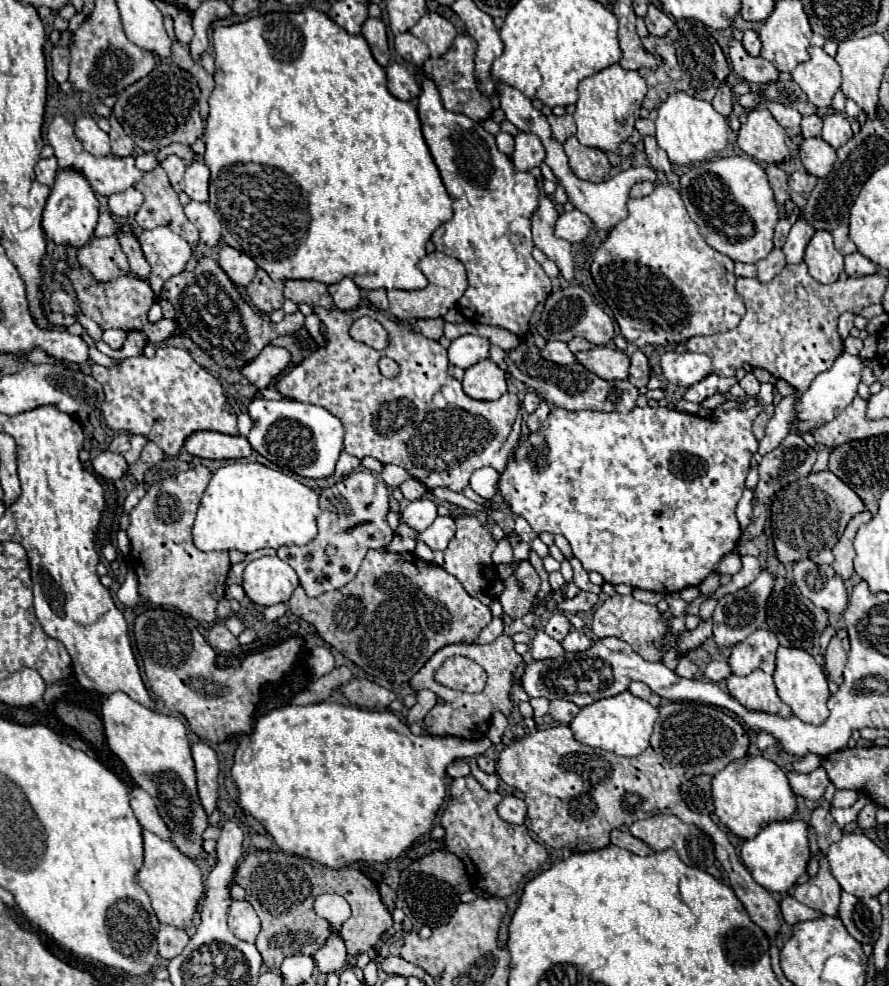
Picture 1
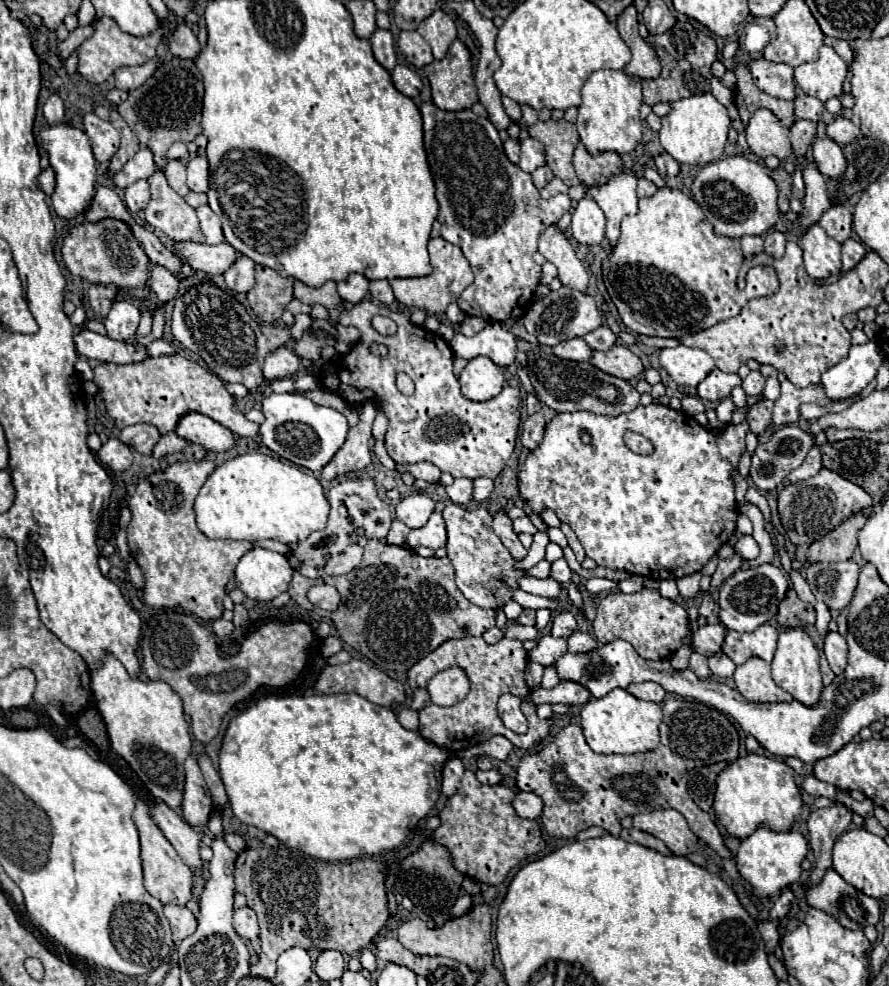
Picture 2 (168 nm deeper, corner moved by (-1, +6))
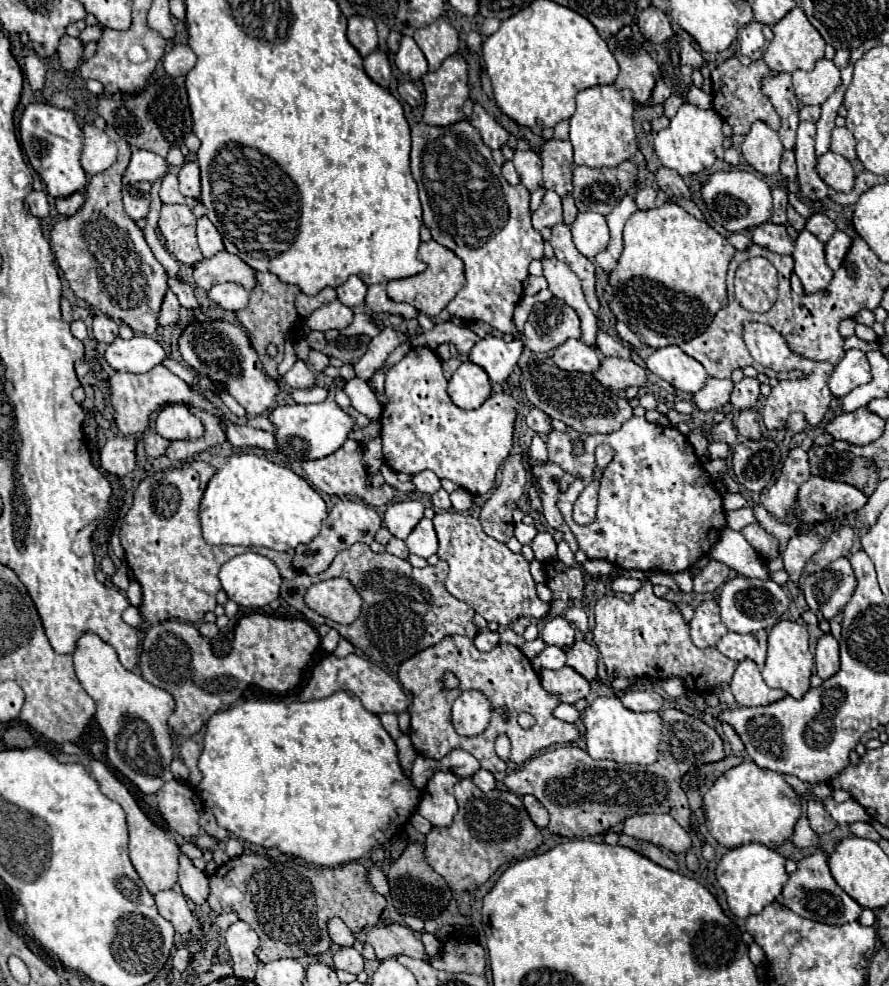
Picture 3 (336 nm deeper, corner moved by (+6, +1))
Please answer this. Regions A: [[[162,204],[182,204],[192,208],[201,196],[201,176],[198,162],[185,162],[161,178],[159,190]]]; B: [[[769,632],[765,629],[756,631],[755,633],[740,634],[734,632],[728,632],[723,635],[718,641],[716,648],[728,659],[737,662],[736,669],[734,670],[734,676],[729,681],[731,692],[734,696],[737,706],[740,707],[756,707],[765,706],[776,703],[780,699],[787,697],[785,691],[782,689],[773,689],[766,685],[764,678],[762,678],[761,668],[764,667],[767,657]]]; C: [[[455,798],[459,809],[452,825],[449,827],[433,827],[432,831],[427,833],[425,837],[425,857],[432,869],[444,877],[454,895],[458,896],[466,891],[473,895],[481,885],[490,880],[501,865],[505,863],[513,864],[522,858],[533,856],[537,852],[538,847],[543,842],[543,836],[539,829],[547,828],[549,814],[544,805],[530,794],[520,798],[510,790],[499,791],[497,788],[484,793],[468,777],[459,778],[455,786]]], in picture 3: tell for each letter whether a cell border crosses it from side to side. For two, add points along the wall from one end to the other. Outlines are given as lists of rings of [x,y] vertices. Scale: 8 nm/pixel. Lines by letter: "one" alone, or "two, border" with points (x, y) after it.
A: two, border (176, 171), (178, 189), (186, 196), (196, 200)
B: two, border (737, 662), (744, 658), (749, 658), (760, 668)
C: two, border (522, 798), (523, 807), (529, 818), (539, 828)

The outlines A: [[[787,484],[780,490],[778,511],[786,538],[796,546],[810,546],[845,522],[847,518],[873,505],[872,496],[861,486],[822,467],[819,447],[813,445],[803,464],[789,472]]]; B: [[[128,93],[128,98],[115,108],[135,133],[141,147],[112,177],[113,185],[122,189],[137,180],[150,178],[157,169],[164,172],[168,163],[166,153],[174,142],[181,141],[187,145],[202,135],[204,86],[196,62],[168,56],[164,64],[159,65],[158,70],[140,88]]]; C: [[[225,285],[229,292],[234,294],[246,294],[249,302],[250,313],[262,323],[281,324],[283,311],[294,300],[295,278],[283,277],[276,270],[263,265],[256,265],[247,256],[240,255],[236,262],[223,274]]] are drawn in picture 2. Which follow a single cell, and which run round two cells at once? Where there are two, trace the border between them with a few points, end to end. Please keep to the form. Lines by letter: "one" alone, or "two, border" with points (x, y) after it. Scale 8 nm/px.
A: two, border (822, 467), (811, 477), (787, 483)
B: two, border (141, 146), (145, 146), (152, 153), (157, 168)
C: two, border (256, 265), (254, 268), (254, 286), (246, 294)

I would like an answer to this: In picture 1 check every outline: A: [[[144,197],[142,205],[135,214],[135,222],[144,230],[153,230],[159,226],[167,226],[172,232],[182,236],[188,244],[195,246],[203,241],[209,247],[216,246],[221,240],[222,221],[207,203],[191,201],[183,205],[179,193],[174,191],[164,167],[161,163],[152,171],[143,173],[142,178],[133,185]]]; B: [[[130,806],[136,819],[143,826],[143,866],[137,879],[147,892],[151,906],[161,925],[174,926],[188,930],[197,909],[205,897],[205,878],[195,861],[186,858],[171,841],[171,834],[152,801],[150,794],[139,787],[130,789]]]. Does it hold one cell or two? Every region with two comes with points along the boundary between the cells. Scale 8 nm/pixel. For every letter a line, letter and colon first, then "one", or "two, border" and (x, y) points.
A: two, border (183, 205), (182, 209), (185, 217), (197, 229), (201, 240)
B: two, border (143, 829), (145, 828), (163, 839), (170, 840)

